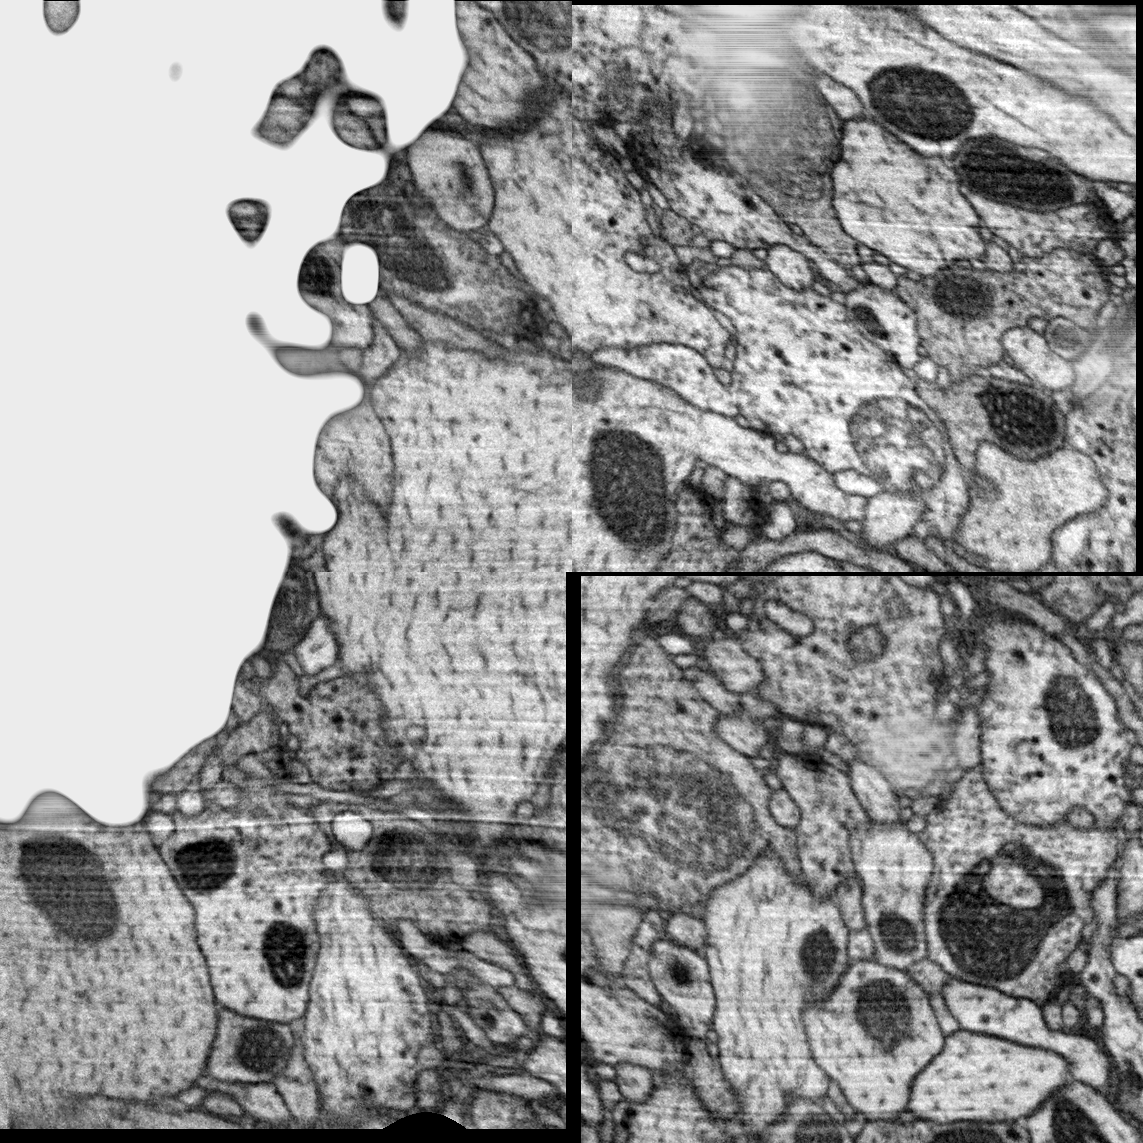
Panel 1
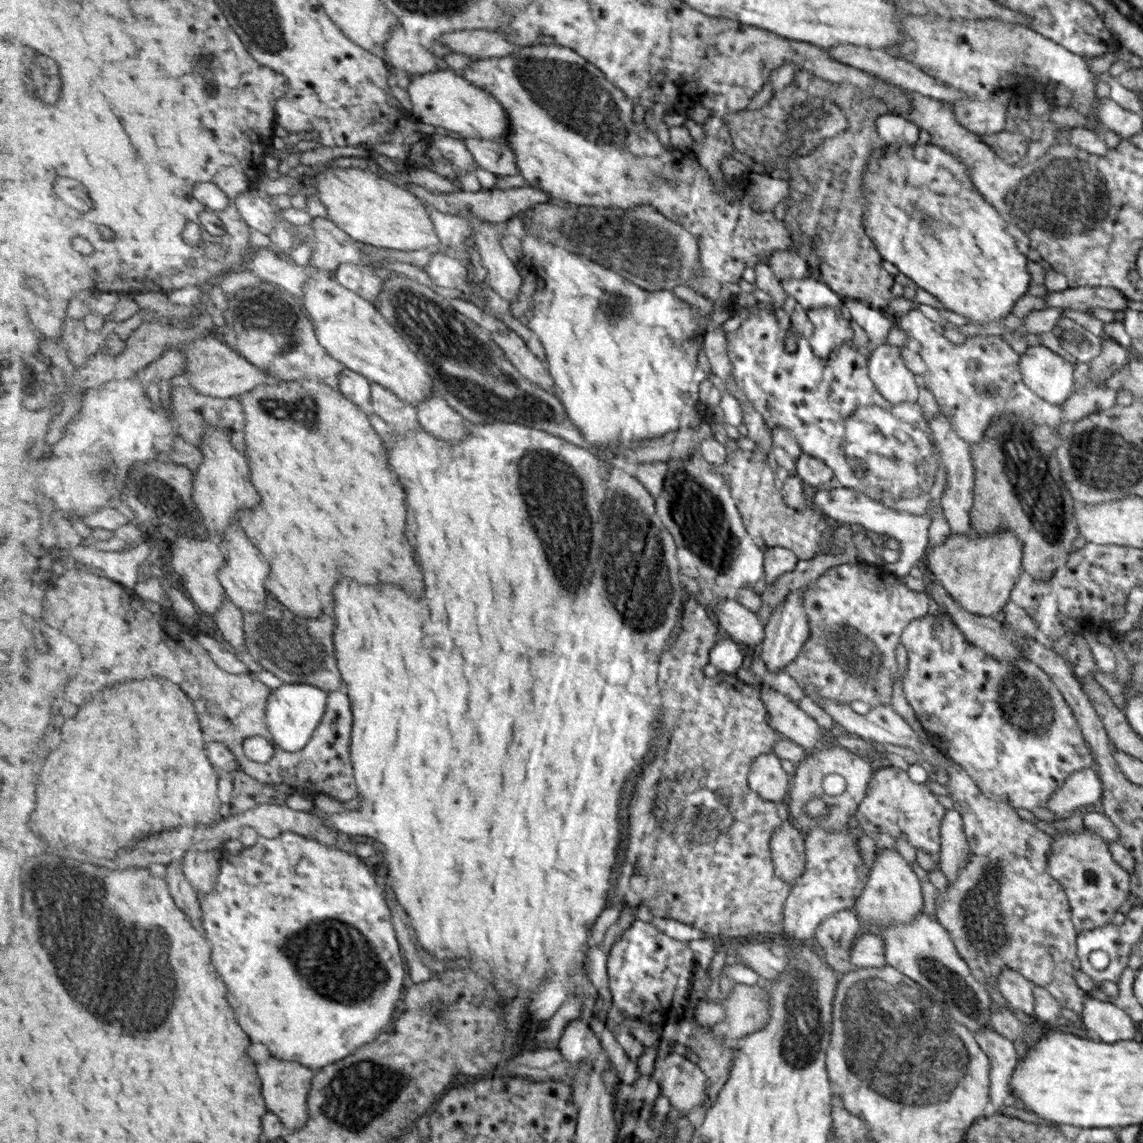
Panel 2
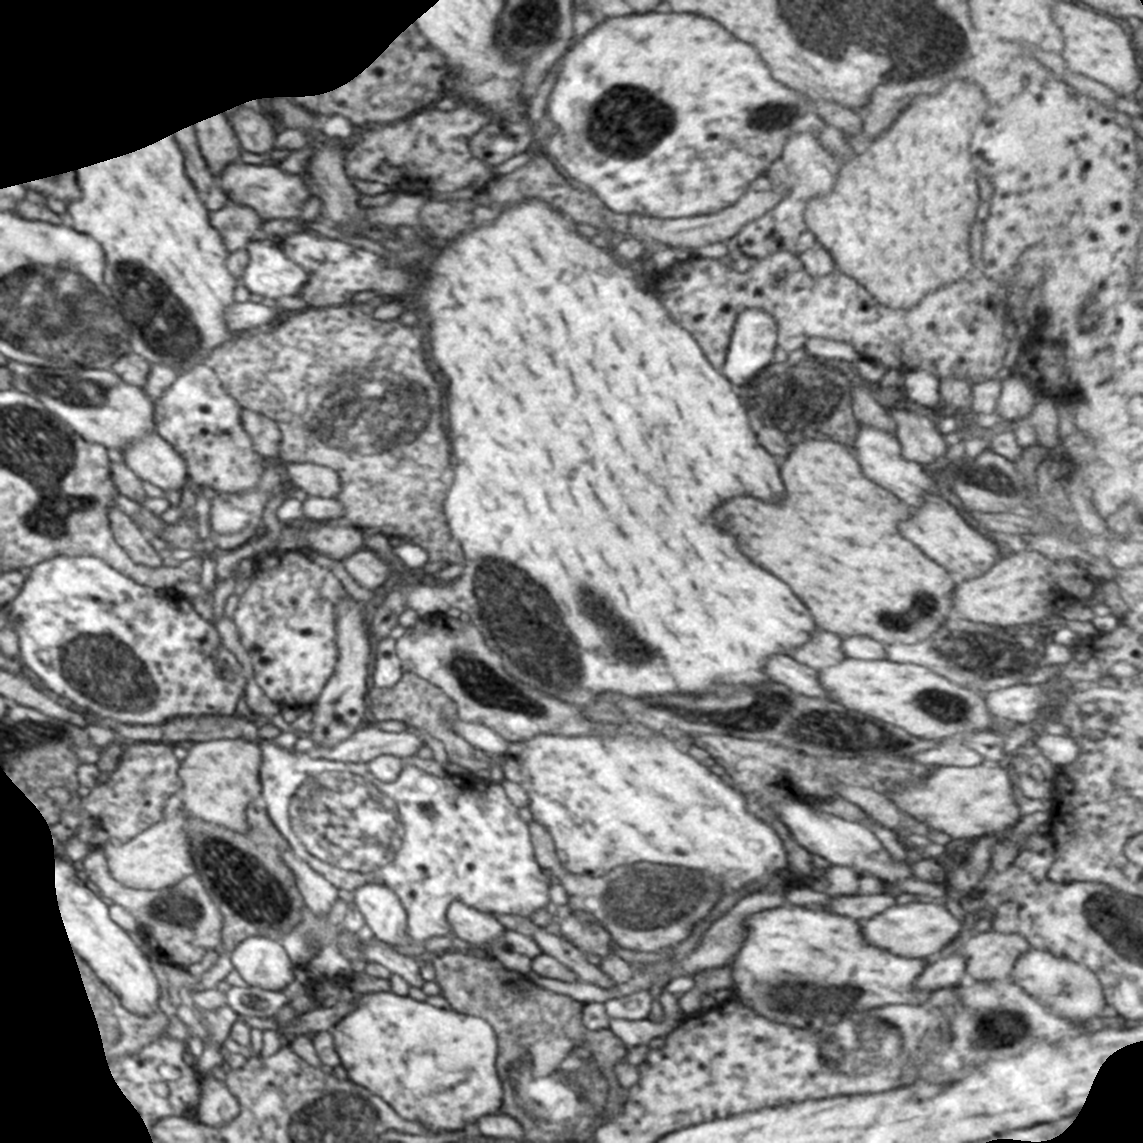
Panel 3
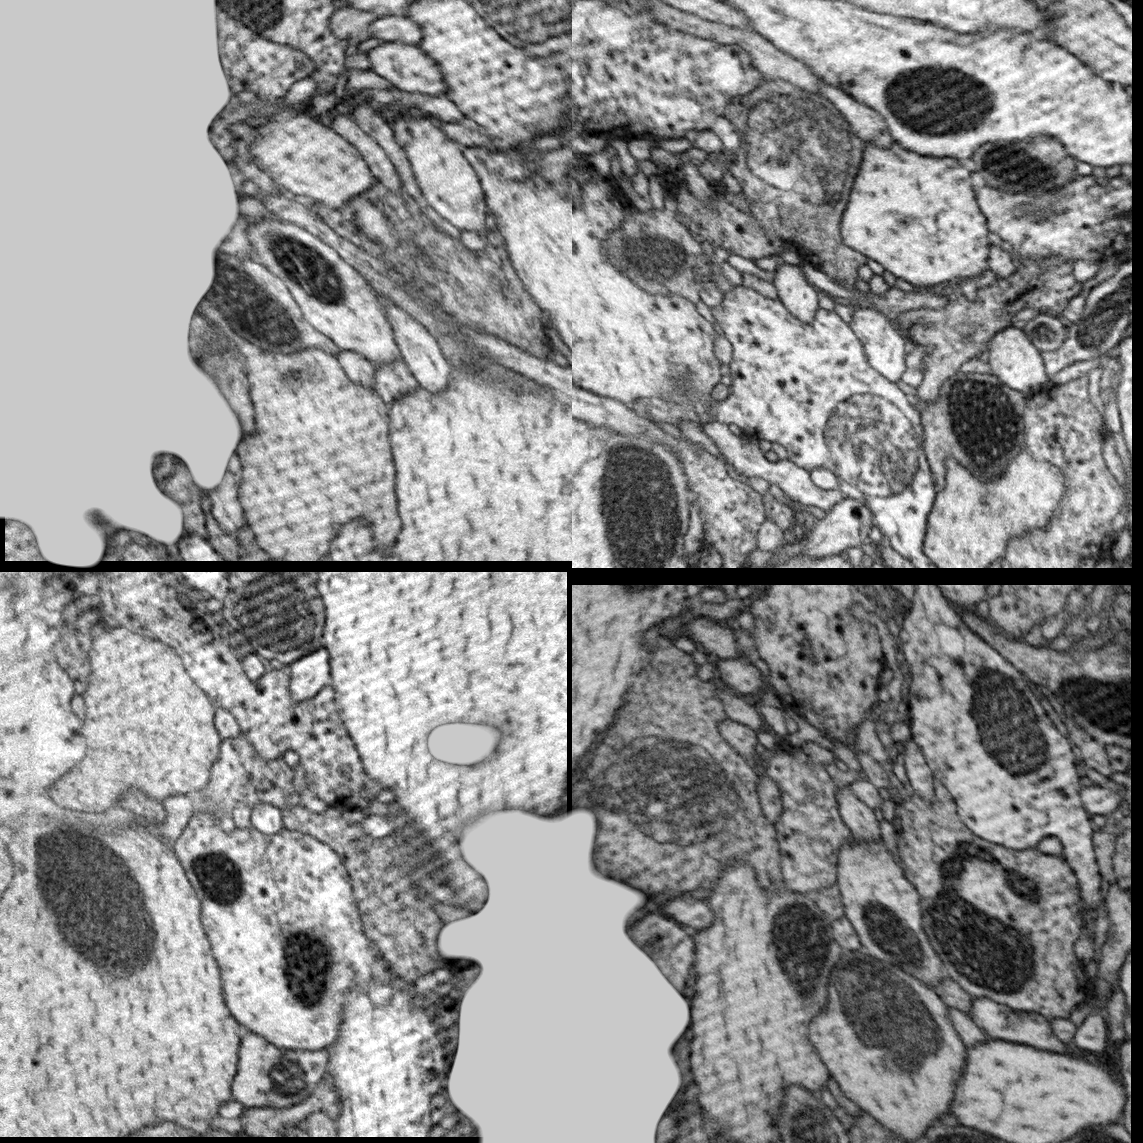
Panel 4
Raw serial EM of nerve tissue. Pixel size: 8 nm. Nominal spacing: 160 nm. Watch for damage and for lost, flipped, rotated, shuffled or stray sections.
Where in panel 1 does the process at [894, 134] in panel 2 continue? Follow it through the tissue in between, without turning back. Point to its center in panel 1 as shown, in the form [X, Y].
[846, 103]

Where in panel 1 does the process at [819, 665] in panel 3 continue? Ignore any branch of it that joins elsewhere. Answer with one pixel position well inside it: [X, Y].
[381, 358]

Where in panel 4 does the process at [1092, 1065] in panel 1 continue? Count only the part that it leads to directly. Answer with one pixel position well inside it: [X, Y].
[996, 1021]

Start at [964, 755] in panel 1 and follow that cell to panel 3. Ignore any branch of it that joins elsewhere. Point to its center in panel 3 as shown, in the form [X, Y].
[128, 534]

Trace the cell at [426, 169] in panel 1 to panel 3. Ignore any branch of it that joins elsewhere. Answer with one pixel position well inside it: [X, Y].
[840, 841]

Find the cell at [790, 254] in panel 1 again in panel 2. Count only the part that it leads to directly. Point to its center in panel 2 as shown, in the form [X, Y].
[830, 330]

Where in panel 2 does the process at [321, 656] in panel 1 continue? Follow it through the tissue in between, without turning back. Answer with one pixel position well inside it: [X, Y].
[295, 711]

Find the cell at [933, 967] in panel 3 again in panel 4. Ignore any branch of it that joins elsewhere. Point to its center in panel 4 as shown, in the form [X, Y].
[400, 29]

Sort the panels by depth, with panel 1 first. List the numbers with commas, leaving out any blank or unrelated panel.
1, 4, 3, 2

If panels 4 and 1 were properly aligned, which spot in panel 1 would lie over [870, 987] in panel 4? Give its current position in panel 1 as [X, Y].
[876, 1003]

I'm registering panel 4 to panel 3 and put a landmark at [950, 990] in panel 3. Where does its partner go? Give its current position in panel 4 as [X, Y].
[423, 3]

